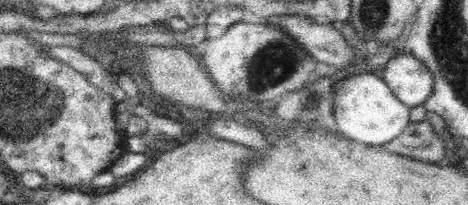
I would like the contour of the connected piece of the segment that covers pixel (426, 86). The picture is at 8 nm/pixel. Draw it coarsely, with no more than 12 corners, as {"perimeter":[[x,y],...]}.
{"perimeter":[[401,50],[383,79],[409,109],[434,88],[428,67]]}

